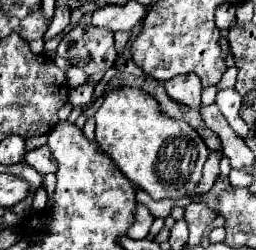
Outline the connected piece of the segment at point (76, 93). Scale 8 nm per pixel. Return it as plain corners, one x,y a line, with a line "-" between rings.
98,82
84,83
77,88
69,89
68,101
73,104
73,106
85,106
91,102
94,88

